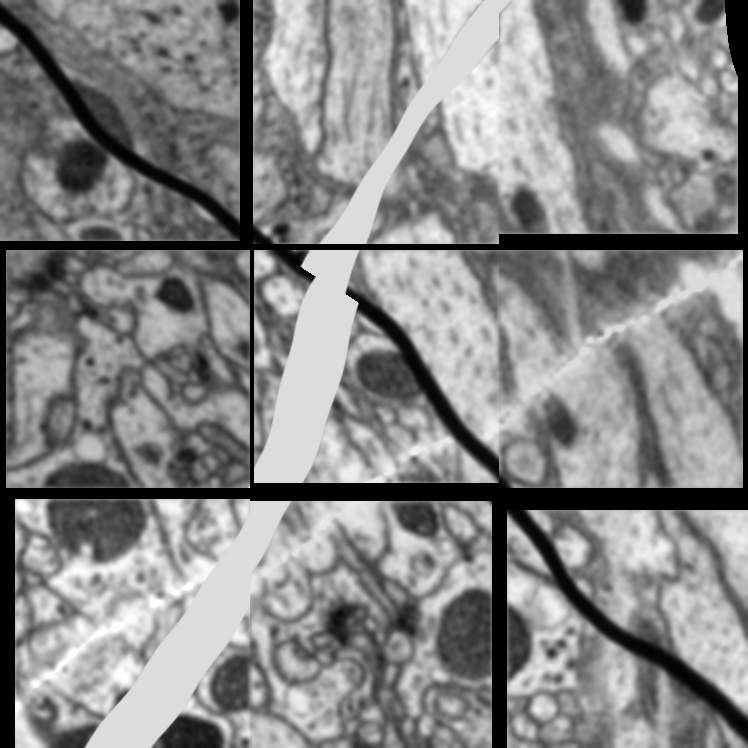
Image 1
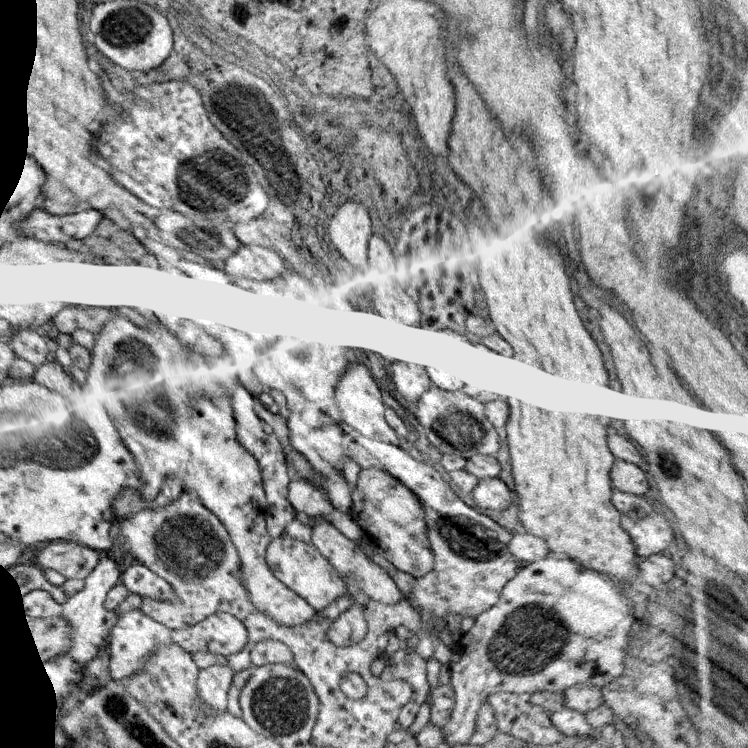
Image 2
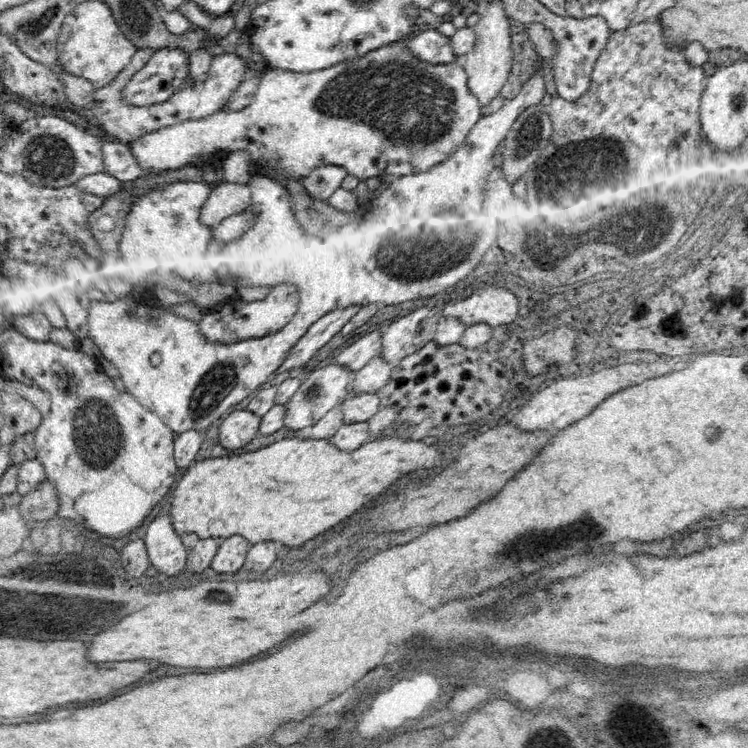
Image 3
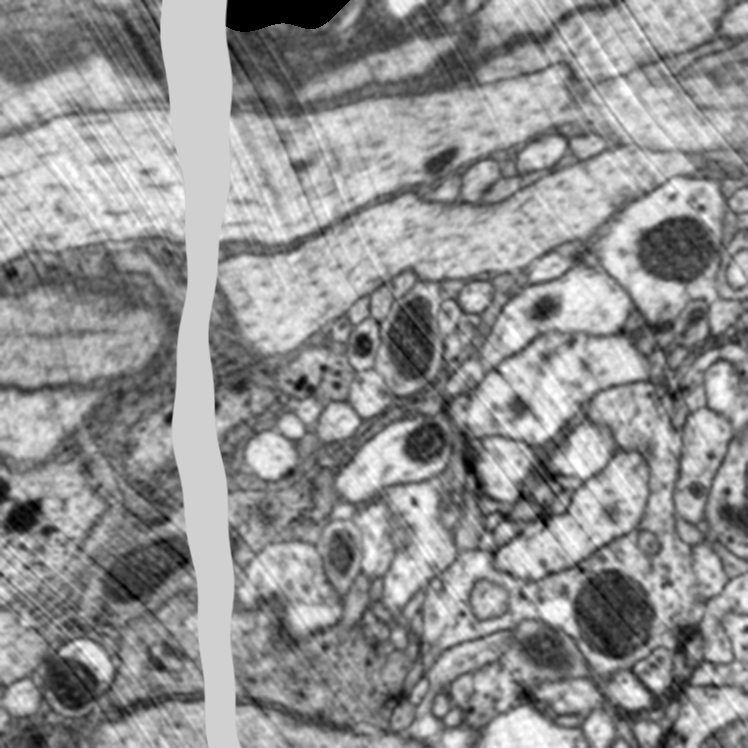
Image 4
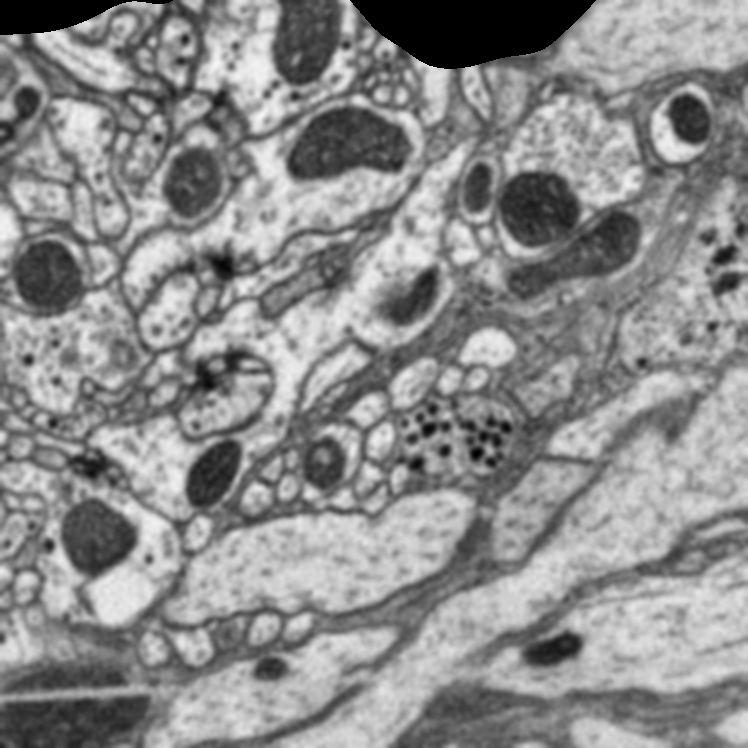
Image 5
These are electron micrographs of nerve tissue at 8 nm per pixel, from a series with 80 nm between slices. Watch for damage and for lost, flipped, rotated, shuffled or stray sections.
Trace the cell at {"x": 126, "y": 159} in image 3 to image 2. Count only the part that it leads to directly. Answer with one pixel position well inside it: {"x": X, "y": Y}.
{"x": 267, "y": 652}

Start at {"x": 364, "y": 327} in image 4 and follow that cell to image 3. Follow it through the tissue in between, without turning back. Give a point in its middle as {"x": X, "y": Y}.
{"x": 370, "y": 378}

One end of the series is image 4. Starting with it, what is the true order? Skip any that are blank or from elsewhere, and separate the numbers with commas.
4, 1, 2, 5, 3

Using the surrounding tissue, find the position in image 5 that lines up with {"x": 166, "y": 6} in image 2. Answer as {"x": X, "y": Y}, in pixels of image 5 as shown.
{"x": 712, "y": 162}

